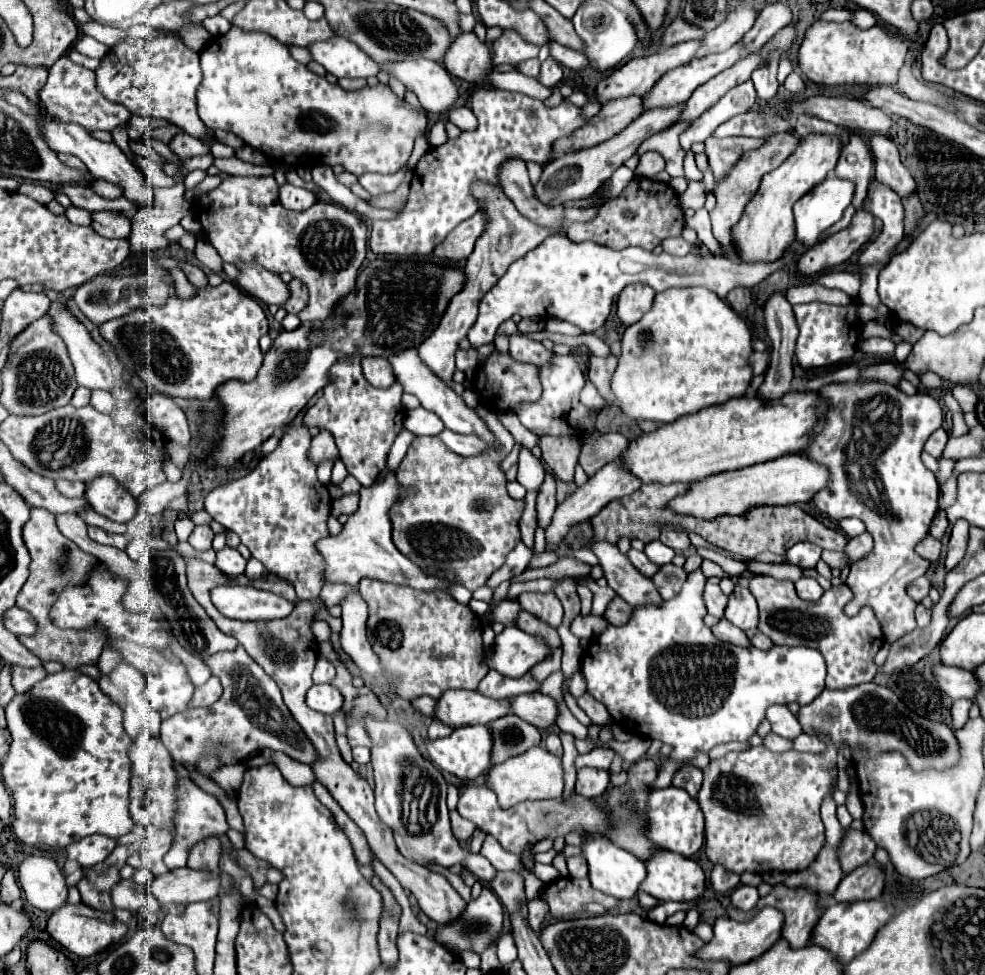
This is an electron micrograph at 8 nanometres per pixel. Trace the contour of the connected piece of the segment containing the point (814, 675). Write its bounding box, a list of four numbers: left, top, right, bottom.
[581,569,825,761]

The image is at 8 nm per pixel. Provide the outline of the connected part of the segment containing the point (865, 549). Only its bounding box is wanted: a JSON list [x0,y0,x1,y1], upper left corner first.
[845,531,873,561]

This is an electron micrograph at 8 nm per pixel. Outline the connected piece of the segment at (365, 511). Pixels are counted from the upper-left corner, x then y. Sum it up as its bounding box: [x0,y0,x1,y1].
[317,471,453,593]

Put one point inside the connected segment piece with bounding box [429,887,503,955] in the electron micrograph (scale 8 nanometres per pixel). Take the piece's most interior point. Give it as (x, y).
(480, 926)

